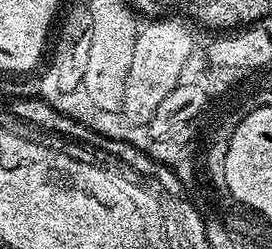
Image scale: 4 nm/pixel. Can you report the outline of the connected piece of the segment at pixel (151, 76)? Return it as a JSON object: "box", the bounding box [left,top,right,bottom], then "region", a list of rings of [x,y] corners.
{"box":[121,21,193,128],"region":[[[153,21],[138,30],[133,56],[125,81],[121,110],[131,127],[146,128],[161,100],[183,79],[182,73],[193,51],[193,35],[181,21]]]}

